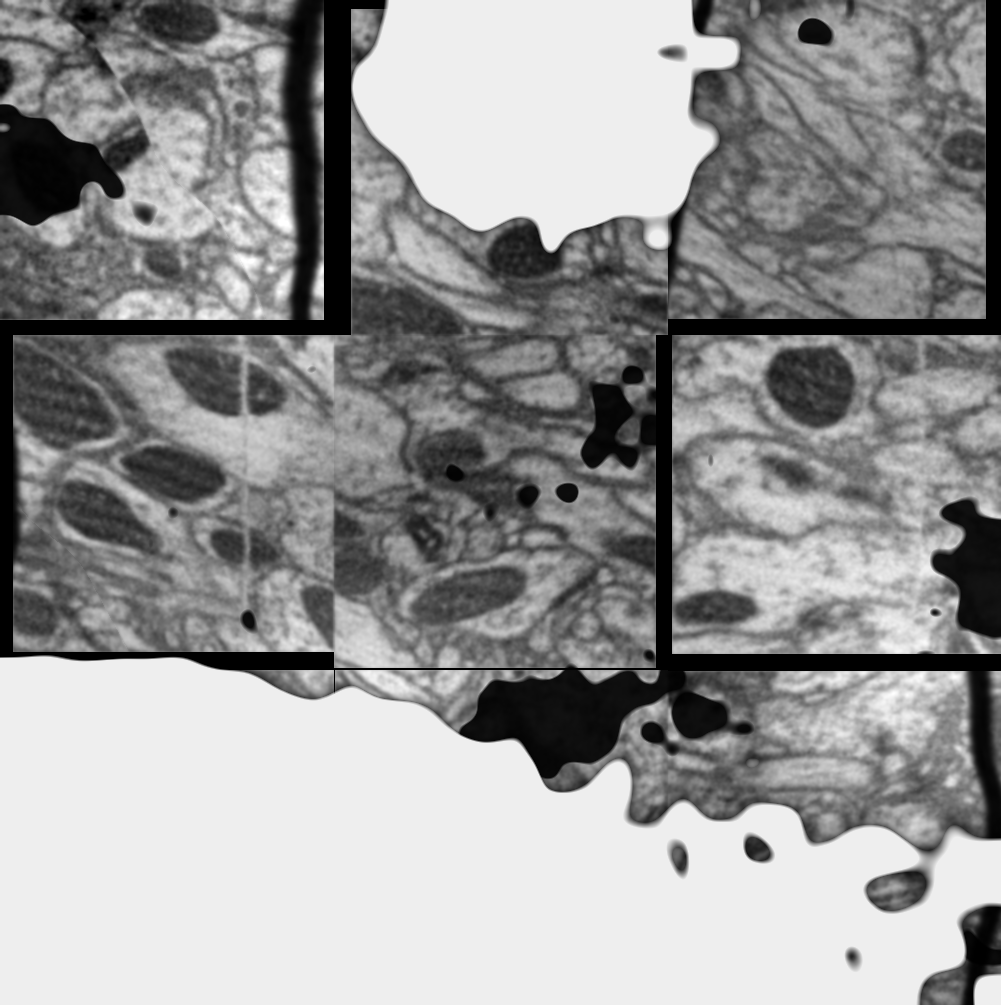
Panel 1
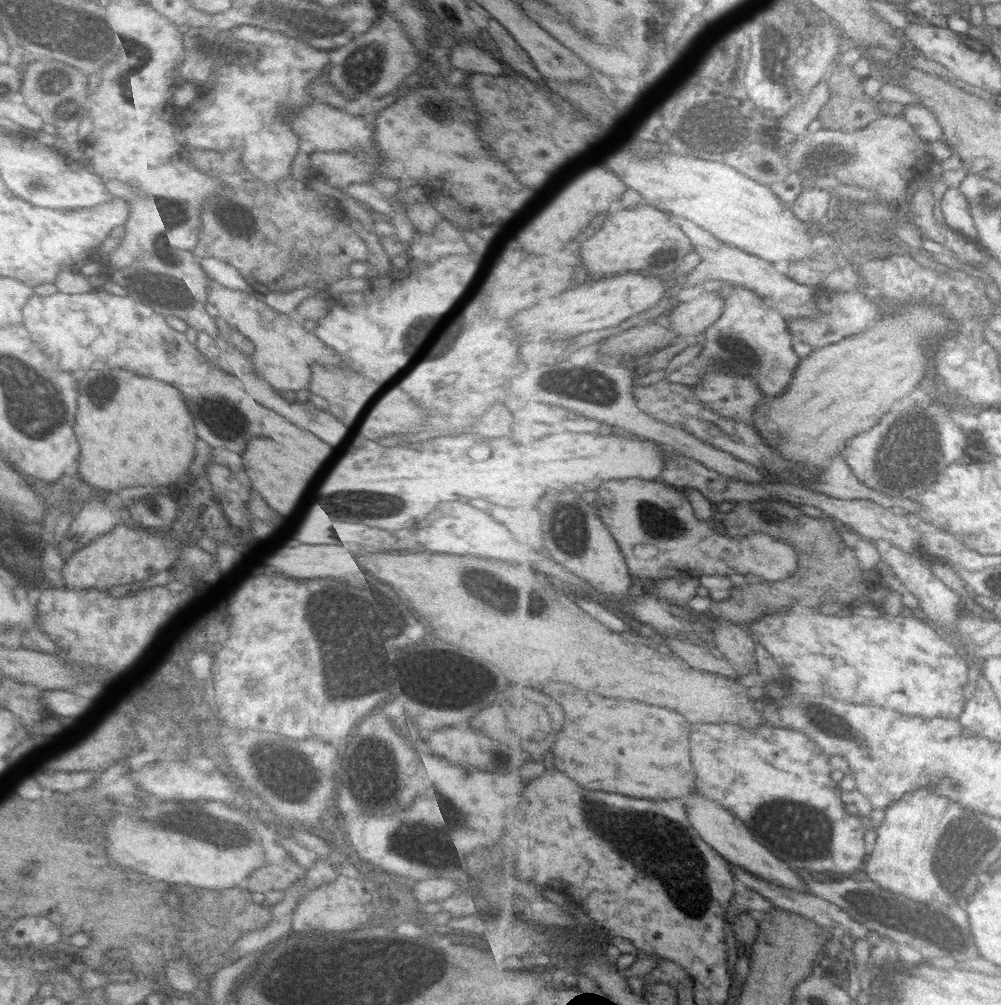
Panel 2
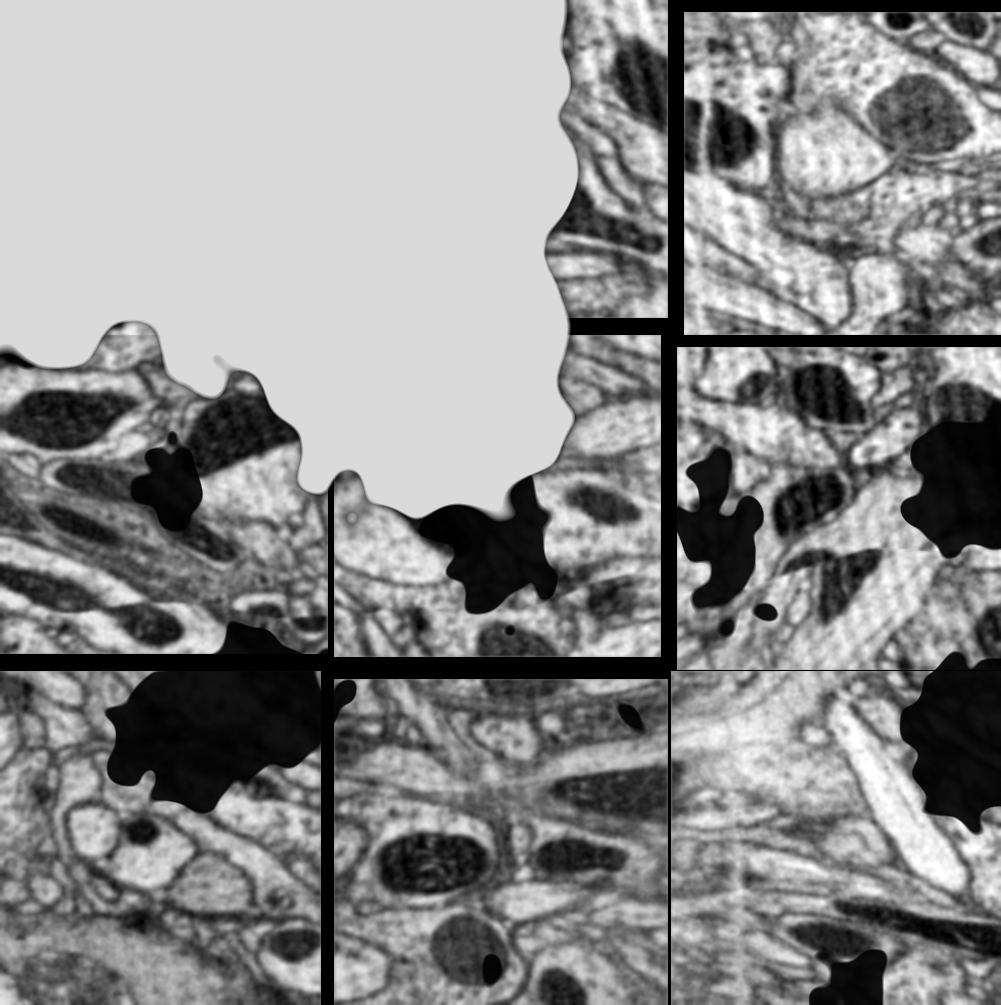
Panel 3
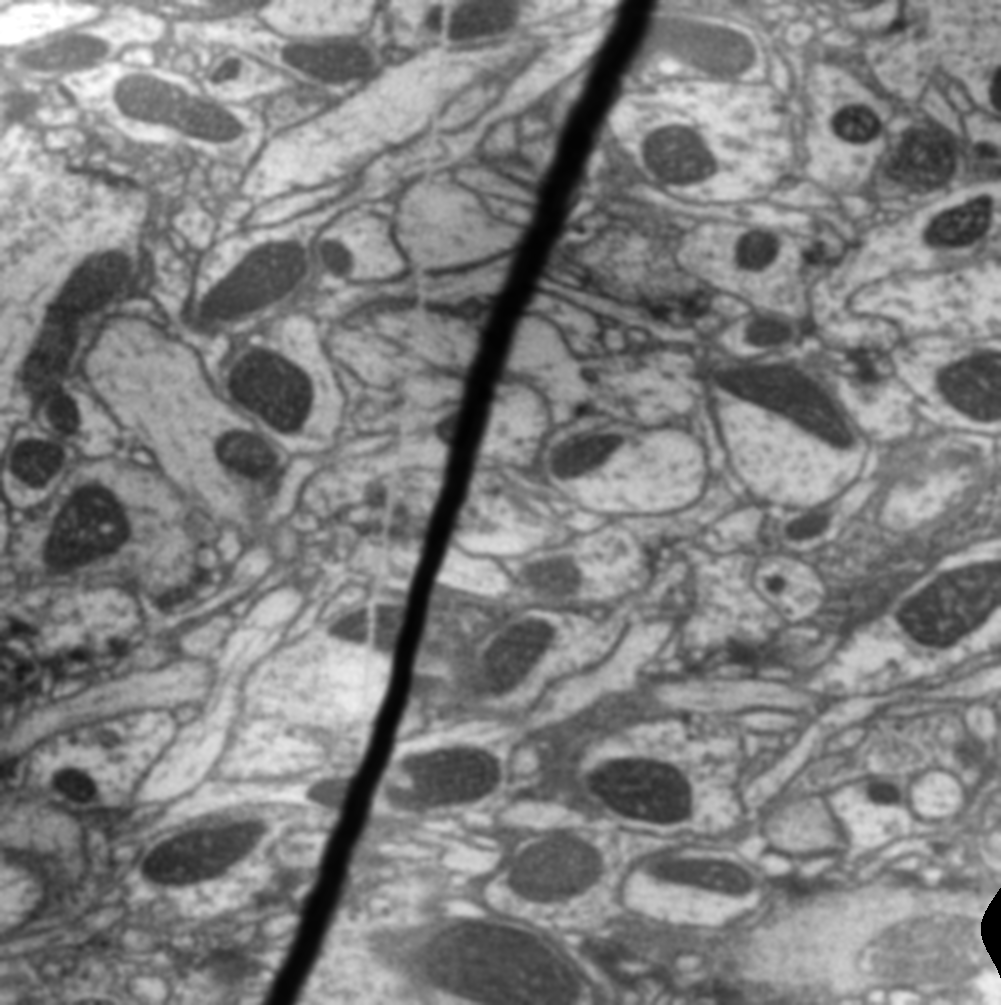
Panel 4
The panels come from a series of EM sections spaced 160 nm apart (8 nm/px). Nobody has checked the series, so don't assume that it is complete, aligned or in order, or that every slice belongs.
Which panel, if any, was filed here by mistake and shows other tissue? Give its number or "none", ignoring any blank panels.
none

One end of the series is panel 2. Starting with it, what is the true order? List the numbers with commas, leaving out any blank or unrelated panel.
2, 1, 4, 3

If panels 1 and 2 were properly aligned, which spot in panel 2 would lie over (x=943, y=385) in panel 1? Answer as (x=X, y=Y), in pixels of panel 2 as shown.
(x=563, y=313)

